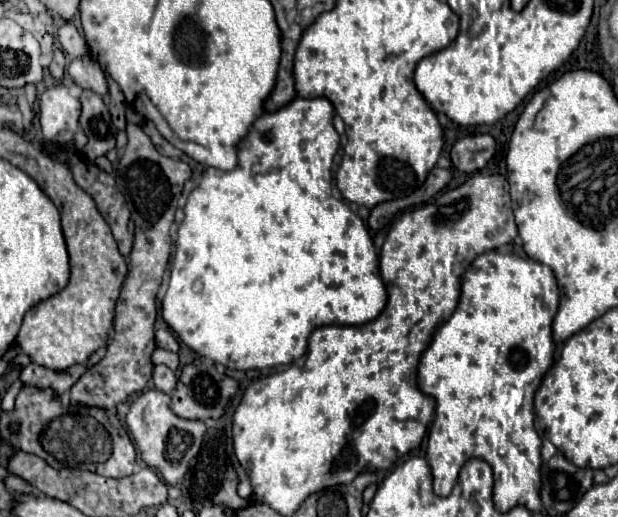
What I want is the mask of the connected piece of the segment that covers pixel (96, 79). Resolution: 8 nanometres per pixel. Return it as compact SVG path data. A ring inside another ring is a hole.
M88 54L88 56L82 56L82 58L76 58L70 62L68 66L68 74L72 76L72 80L84 88L84 90L92 90L100 96L108 94L108 82L106 82L106 76L104 72L100 70L98 62Z

